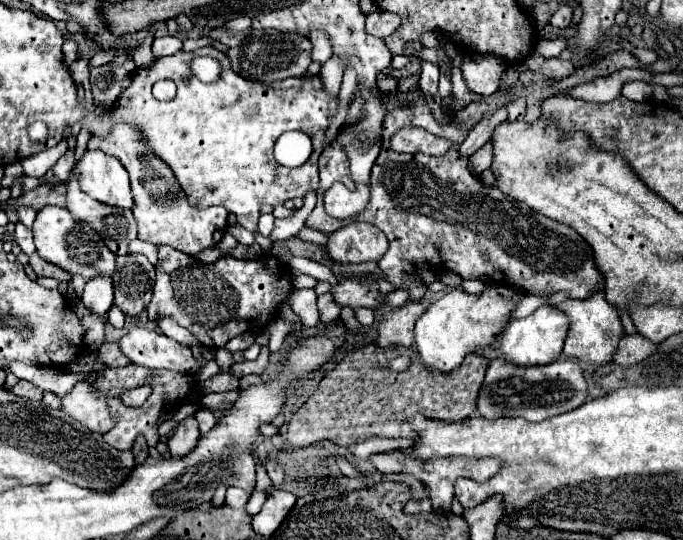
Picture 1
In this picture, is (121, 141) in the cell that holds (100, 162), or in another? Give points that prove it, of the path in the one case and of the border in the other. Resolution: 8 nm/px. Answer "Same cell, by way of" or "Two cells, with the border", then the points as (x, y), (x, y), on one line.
Two cells, with the border (87, 150), (103, 151), (119, 159), (120, 163), (126, 168), (130, 178), (131, 198), (134, 200), (134, 208), (132, 210)

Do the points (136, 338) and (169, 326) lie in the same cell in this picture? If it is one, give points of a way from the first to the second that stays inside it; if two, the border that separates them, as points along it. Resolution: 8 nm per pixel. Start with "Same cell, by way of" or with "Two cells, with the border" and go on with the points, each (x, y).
Two cells, with the border (162, 333), (165, 333), (168, 337), (171, 337), (172, 339), (179, 341), (180, 343), (186, 344), (188, 347), (191, 347)

